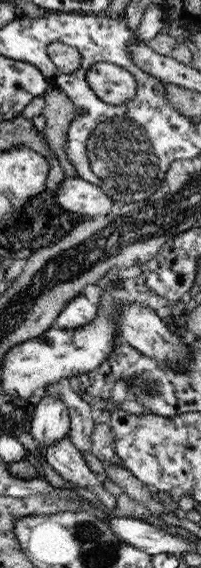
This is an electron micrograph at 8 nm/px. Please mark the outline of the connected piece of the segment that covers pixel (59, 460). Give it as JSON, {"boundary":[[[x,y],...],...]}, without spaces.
{"boundary":[[[69,437],[53,443],[44,449],[47,463],[69,483],[77,487],[86,487],[103,507],[113,511],[116,498],[103,488],[104,479],[93,473],[81,452],[71,444]]]}

